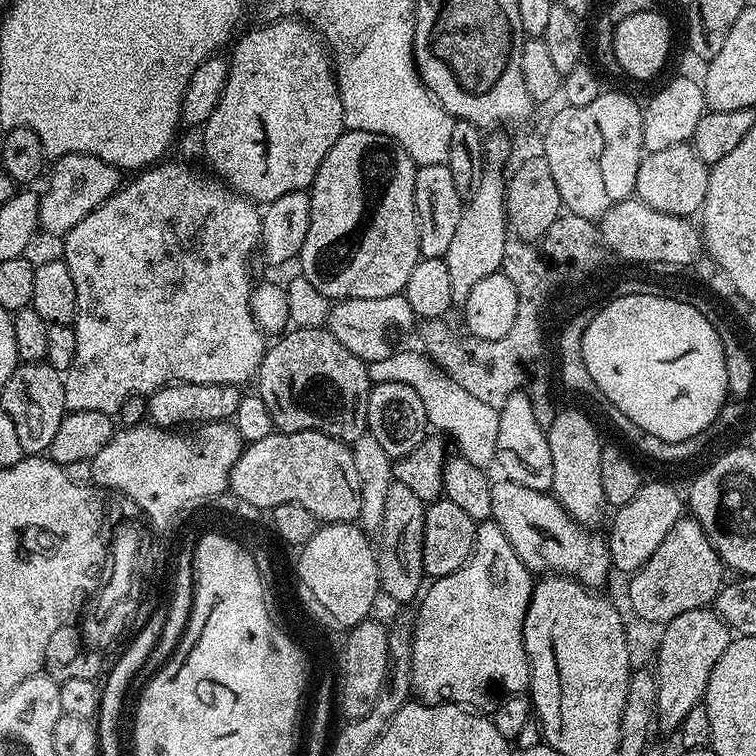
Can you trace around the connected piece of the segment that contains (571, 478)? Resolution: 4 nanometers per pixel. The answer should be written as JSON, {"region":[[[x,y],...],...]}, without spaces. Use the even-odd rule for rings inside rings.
{"region":[[[568,408],[557,411],[554,422],[547,428],[548,441],[550,442],[550,458],[554,458],[554,482],[550,492],[556,497],[556,501],[572,515],[573,520],[583,524],[585,528],[595,529],[595,524],[605,523],[606,512],[604,508],[609,507],[606,494],[602,490],[602,441],[600,432],[592,425],[592,420],[584,412],[575,412]]]}

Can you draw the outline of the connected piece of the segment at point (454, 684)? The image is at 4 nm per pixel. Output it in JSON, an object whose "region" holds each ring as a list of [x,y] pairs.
{"region":[[[493,519],[477,523],[476,544],[472,548],[471,558],[458,570],[454,570],[454,574],[435,577],[427,585],[426,591],[419,601],[420,609],[416,612],[412,630],[412,692],[415,695],[420,695],[417,697],[426,704],[459,704],[472,710],[484,710],[488,703],[491,705],[503,696],[515,696],[523,693],[529,687],[532,678],[528,655],[524,649],[524,619],[533,587],[533,573],[518,558],[518,554],[514,554],[514,546],[510,546],[510,538],[506,538],[506,534],[502,534],[502,526],[498,526]]]}

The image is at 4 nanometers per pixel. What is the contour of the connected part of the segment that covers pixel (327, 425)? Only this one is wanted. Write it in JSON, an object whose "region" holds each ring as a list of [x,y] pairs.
{"region":[[[324,326],[321,328],[293,327],[291,330],[285,331],[277,340],[280,341],[273,348],[271,345],[265,351],[260,363],[260,370],[254,377],[255,391],[262,398],[262,402],[266,402],[266,410],[270,410],[273,429],[281,432],[324,432],[326,435],[335,438],[335,440],[345,442],[351,442],[365,435],[368,426],[368,392],[373,385],[373,381],[368,379],[368,364],[358,359],[354,354],[350,354],[350,350],[346,350],[346,346],[342,346],[342,342],[338,342],[338,338],[334,338],[334,334],[329,332],[327,327]]]}

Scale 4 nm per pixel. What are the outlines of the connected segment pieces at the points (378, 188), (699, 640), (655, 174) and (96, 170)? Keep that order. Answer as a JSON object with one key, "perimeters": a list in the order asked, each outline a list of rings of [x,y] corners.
{"perimeters":[[[[344,131],[330,146],[326,158],[322,158],[322,166],[318,166],[318,174],[314,178],[310,189],[310,230],[306,230],[306,242],[302,242],[302,250],[298,257],[299,275],[305,276],[315,290],[321,291],[332,302],[353,300],[354,298],[386,298],[398,296],[403,293],[406,282],[414,270],[414,266],[420,255],[420,227],[416,217],[416,203],[414,202],[414,178],[416,177],[417,165],[406,154],[406,150],[400,147],[395,140],[382,134],[373,132],[350,132]]],[[[711,607],[686,610],[678,618],[663,625],[654,655],[654,671],[658,682],[655,723],[664,732],[675,733],[682,718],[704,699],[714,662],[726,654],[726,646],[734,639],[728,623]]],[[[691,143],[669,146],[667,150],[654,150],[640,157],[635,195],[646,202],[646,206],[662,214],[695,217],[706,202],[708,170],[709,165],[694,154]]],[[[69,152],[59,157],[51,165],[50,175],[47,177],[48,189],[43,189],[40,198],[40,227],[50,235],[63,237],[71,228],[78,226],[86,214],[98,210],[106,198],[113,196],[122,186],[121,169],[112,164],[102,162],[102,158],[91,156],[85,152]]]]}

